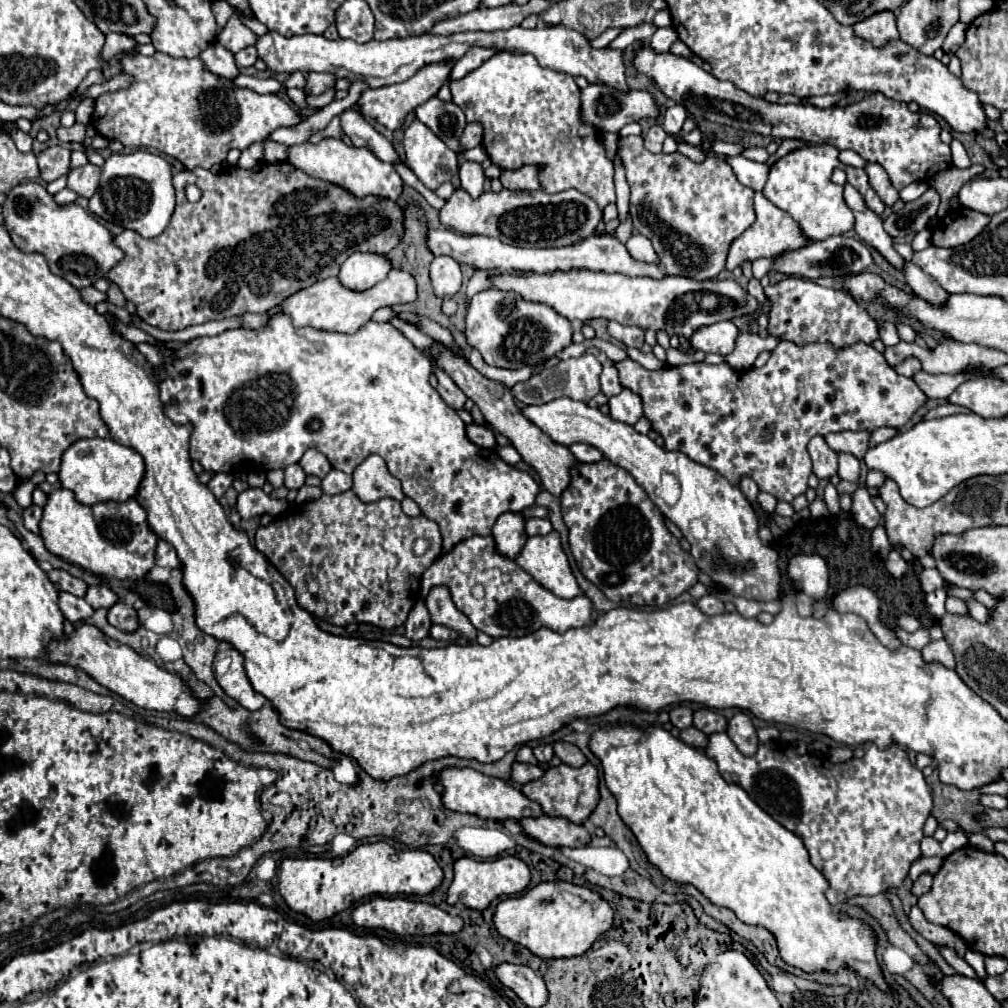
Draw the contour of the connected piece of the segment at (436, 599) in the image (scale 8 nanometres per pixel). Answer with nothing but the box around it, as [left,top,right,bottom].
[425,586,477,640]

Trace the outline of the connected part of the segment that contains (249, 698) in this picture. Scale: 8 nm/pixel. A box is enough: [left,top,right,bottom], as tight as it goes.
[217,648,265,710]

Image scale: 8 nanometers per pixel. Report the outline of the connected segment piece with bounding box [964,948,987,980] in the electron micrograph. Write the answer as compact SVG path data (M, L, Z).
M967 949L964 959L966 962L977 972L977 976L983 980L987 974L985 974L985 968L983 968L983 954L975 952L975 950Z

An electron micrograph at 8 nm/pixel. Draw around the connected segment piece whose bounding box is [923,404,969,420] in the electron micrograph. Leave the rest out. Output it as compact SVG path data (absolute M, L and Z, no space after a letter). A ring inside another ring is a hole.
M941 404L941 406L933 408L933 410L929 410L923 416L923 420L931 420L931 418L939 418L939 416L951 416L951 414L959 414L959 412L969 412L969 410L965 410L961 406L953 406L953 404Z

